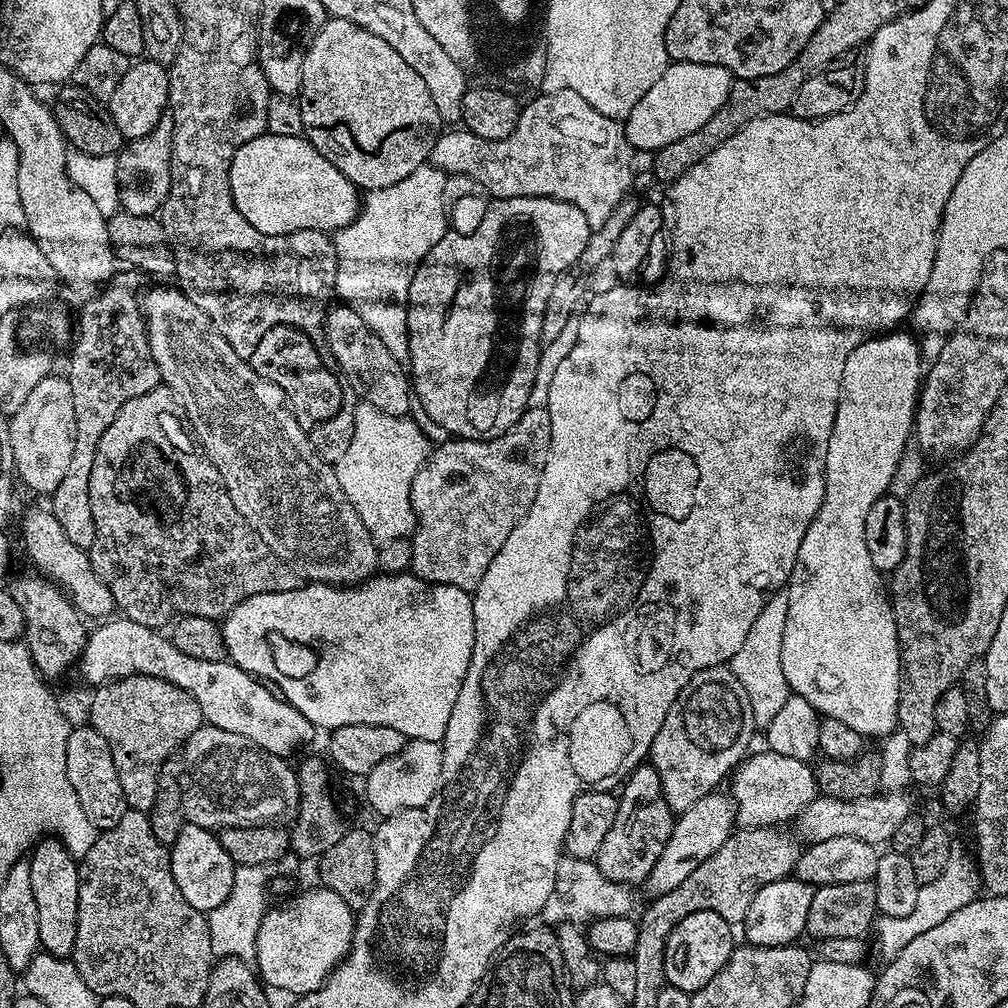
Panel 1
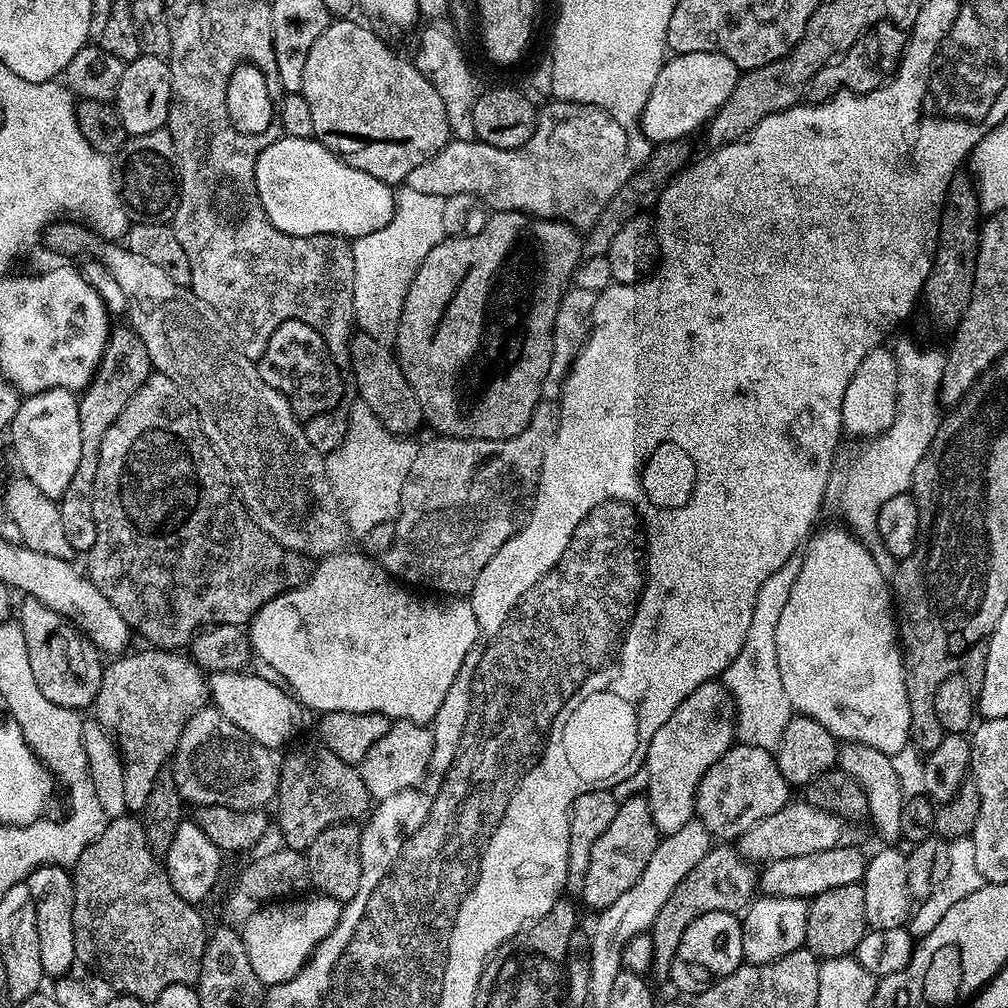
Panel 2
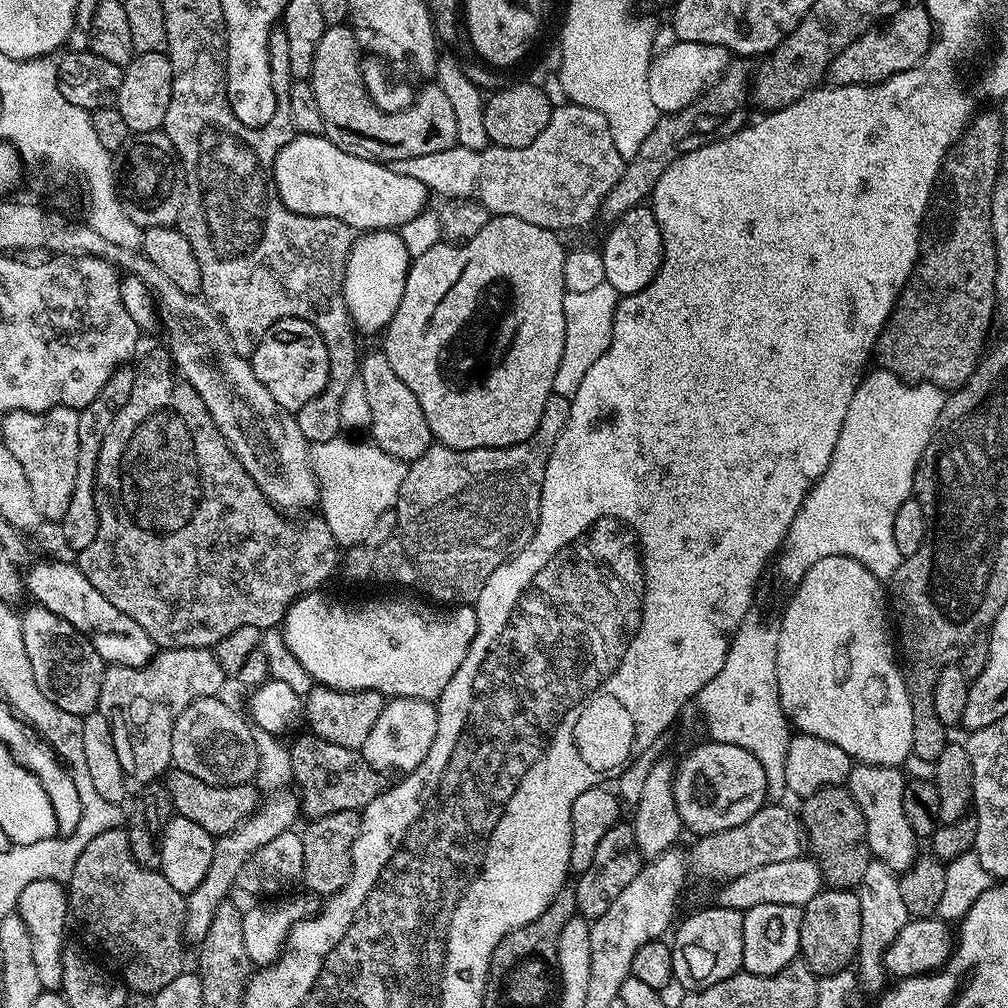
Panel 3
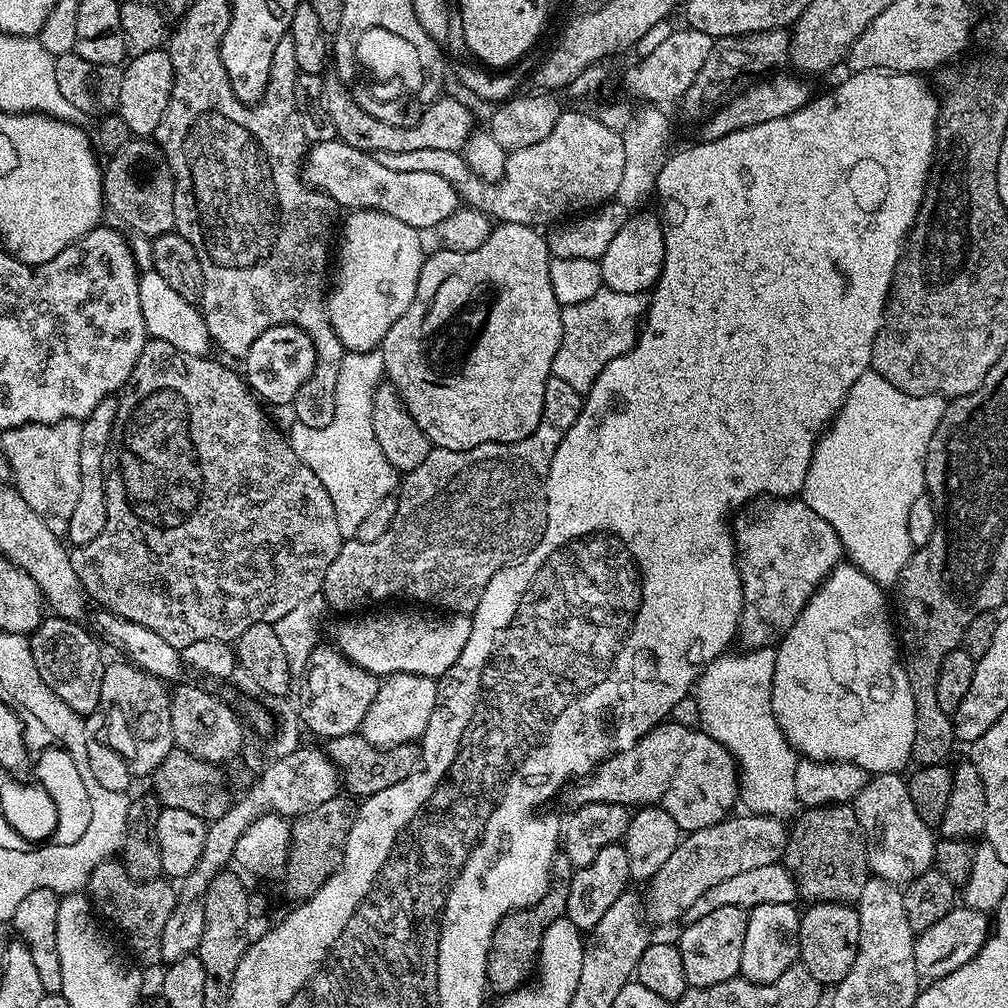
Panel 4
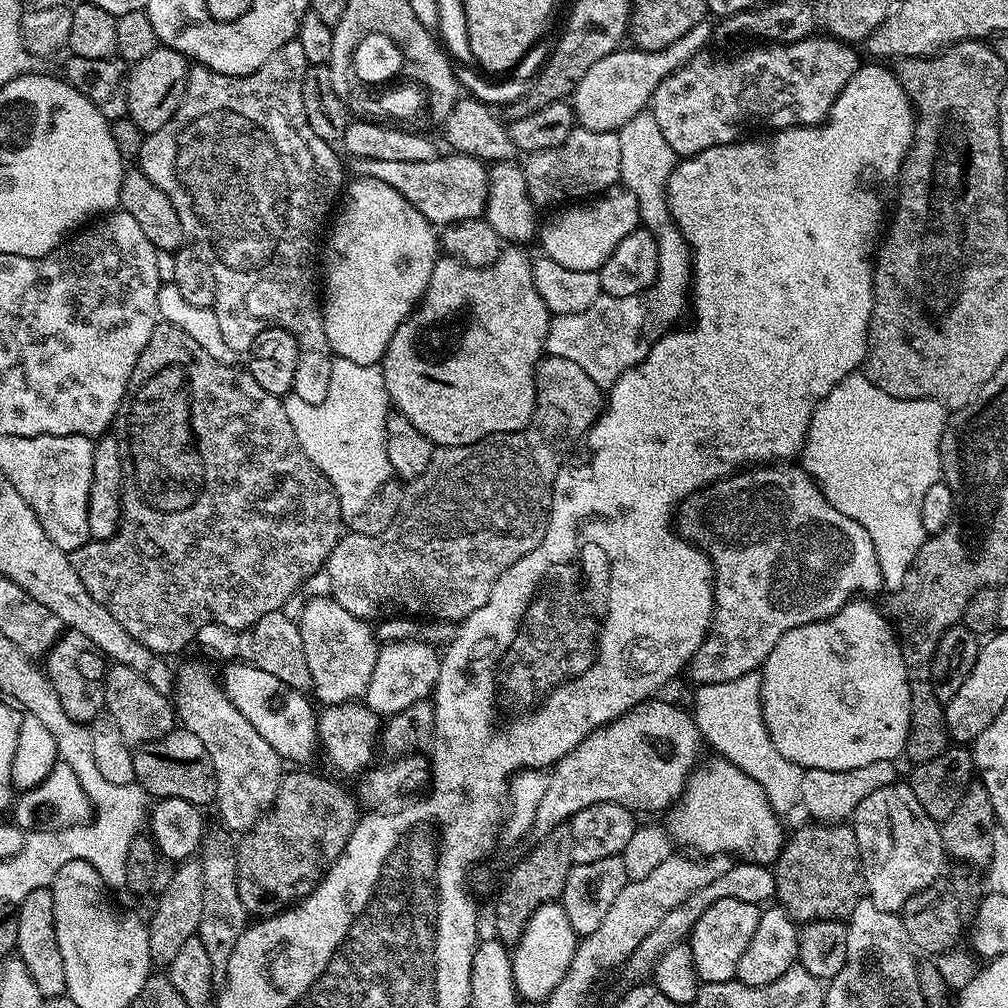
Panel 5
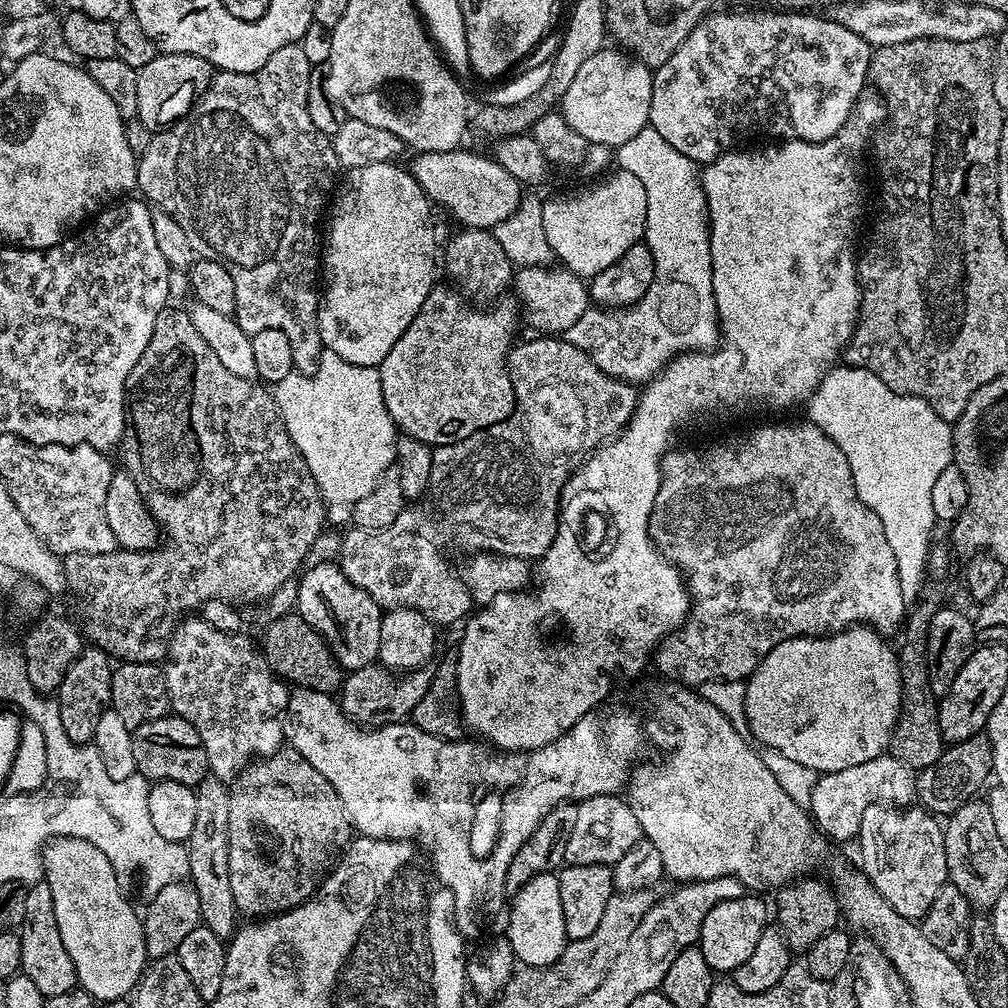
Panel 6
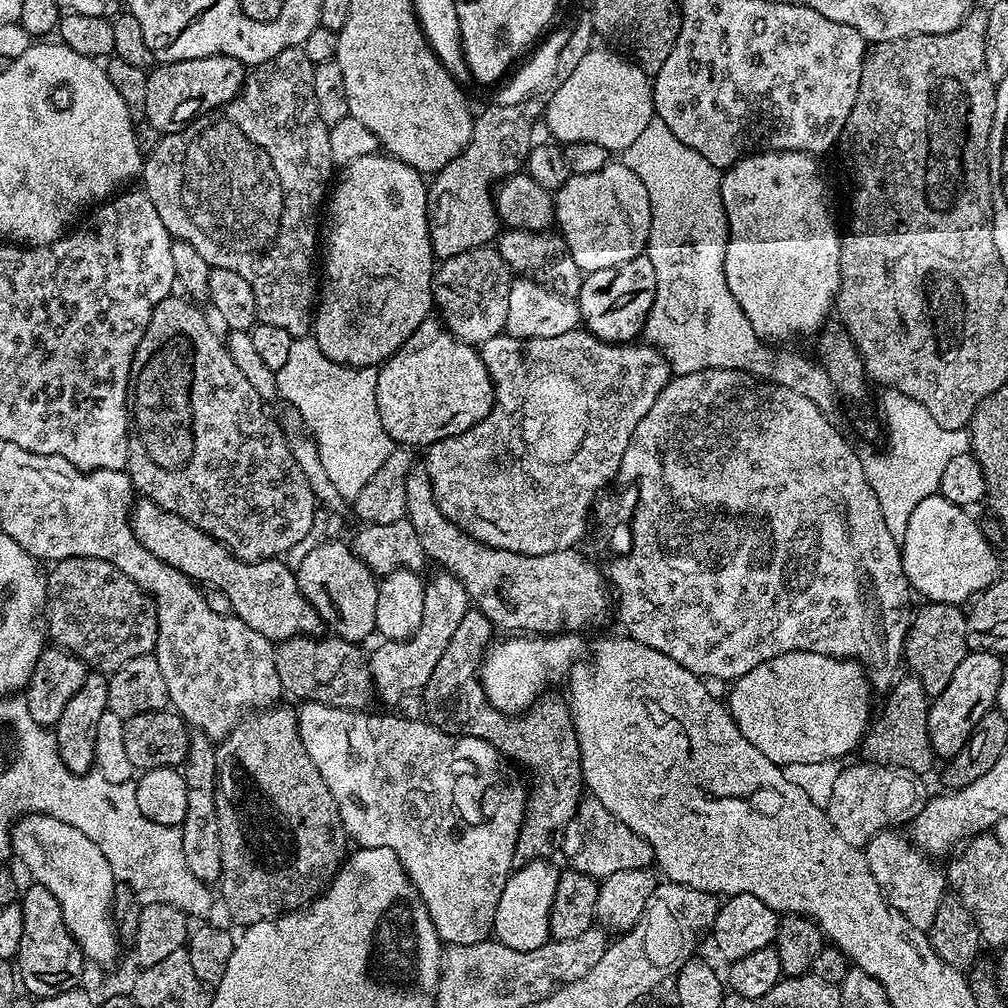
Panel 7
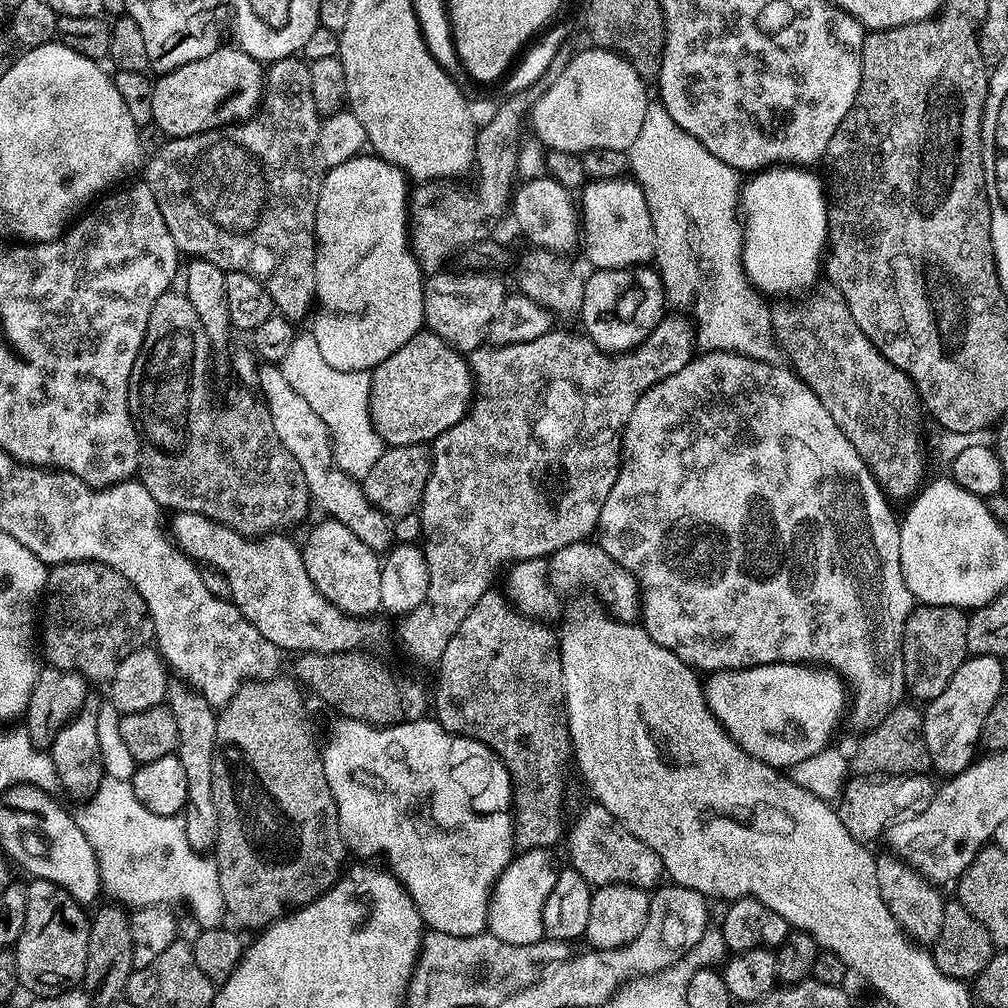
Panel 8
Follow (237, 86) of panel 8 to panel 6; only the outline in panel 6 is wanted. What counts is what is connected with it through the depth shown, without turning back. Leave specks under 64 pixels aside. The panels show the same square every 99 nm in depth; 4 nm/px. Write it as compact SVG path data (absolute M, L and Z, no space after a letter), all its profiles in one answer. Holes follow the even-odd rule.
M160 52L154 58L154 62L146 62L136 73L138 78L138 110L136 119L142 122L142 126L153 130L163 130L170 124L176 123L187 114L200 96L210 86L214 69L206 58L198 58L194 54L182 54L181 52Z

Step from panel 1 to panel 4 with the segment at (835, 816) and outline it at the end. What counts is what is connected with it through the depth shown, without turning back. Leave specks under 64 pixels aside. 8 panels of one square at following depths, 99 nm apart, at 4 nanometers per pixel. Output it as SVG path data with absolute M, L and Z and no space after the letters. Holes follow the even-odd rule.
M729 815L728 819L706 830L687 833L674 854L666 858L666 866L662 866L662 870L658 870L658 874L647 881L648 896L646 892L642 907L653 925L679 921L684 912L694 906L694 901L718 882L735 878L737 874L754 870L757 866L770 866L783 861L789 833L783 819L775 816L736 815Z

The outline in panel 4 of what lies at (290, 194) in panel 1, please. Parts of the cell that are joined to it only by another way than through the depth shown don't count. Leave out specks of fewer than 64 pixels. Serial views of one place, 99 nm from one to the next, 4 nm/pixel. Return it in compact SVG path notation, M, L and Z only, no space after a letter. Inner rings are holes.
M338 138L311 145L302 172L311 187L325 192L341 209L373 208L417 230L434 230L442 218L450 218L462 204L455 186L442 178L442 174L426 174L426 170L390 170L378 162L375 154L358 150Z

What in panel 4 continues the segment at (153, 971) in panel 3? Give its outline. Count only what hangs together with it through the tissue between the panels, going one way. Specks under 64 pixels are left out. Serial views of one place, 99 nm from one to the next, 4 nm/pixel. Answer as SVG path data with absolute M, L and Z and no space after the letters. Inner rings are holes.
M105 858L97 863L96 869L88 877L86 892L93 909L128 939L129 946L142 959L156 962L160 960L162 932L166 930L166 922L176 905L177 889L167 883L171 884L164 878L135 881L130 878L119 859Z

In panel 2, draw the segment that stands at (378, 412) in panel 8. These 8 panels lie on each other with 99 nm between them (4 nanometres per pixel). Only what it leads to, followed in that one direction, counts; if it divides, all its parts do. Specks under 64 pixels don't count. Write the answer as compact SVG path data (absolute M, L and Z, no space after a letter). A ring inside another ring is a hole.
M493 211L491 215L481 232L473 231L471 234L445 238L426 254L425 260L418 266L417 273L410 282L409 292L402 306L394 343L396 360L400 363L402 374L406 374L406 382L410 382L422 406L425 421L429 425L432 423L440 436L456 436L464 440L506 440L514 438L524 430L534 414L536 404L542 399L546 374L550 370L552 328L556 325L556 311L560 299L564 297L566 285L573 279L582 259L581 233L563 220L530 216L527 212Z

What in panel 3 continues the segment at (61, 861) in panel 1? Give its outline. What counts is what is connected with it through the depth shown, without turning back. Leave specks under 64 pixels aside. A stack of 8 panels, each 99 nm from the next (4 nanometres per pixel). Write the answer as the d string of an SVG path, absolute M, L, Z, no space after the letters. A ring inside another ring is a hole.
M42 878L38 882L30 882L16 903L16 912L26 922L26 930L30 934L30 946L34 953L34 966L38 973L38 982L46 992L60 992L64 987L62 978L62 962L64 961L64 931L70 928L68 910L68 894L65 885L59 880Z

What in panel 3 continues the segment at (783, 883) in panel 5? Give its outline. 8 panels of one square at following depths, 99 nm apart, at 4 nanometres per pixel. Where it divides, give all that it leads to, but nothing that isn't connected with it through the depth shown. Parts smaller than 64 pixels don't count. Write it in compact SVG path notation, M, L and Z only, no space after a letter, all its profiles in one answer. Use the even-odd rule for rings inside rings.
M830 786L818 790L814 794L803 797L801 808L798 808L800 823L804 825L807 843L816 865L822 870L824 883L829 888L855 889L862 882L862 874L866 874L866 866L874 859L868 839L866 838L866 818L858 806L858 802L849 794L847 787Z

